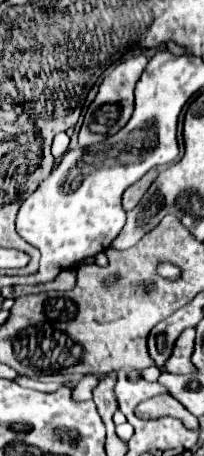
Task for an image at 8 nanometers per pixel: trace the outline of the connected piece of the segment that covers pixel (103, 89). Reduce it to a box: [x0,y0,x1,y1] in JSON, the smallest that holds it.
[78,55,148,147]

